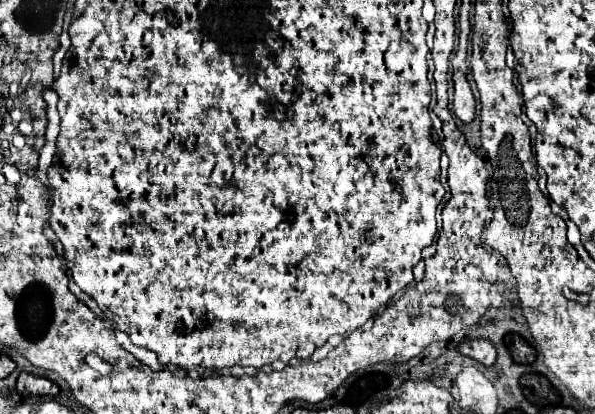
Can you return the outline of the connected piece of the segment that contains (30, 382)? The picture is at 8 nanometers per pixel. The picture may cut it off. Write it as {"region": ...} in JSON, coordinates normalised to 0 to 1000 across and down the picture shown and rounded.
{"region":[[[34,901],[30,925],[27,925],[30,949],[47,949],[47,954],[97,954],[97,930],[91,930],[87,920],[81,920],[77,911],[57,911],[47,901]]]}

